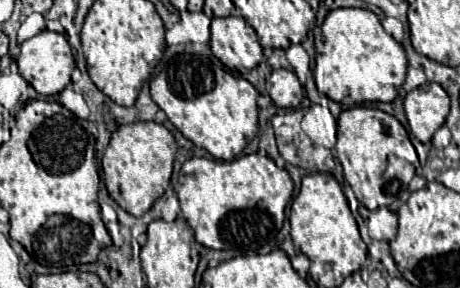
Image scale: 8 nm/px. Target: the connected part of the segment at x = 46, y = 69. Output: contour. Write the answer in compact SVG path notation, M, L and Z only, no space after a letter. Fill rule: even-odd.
M43 30L37 36L33 36L33 38L29 38L29 40L25 40L21 44L21 60L17 60L17 66L19 66L19 74L39 94L55 96L71 82L71 72L75 68L75 60L73 60L71 46L69 46L69 42L67 42L67 38L63 34Z

